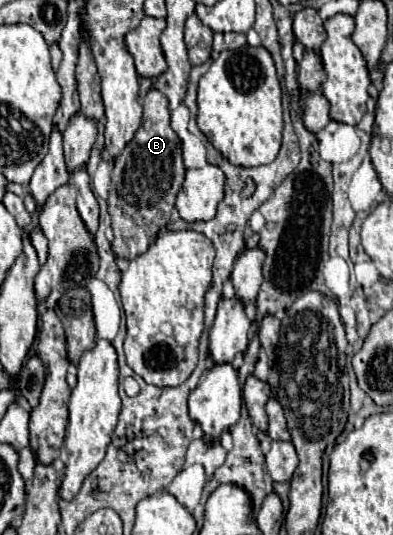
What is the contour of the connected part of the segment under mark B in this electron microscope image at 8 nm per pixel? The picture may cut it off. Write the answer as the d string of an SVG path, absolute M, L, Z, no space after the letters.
M150 88L144 98L144 116L142 124L136 130L134 138L124 146L124 150L114 158L110 170L112 186L108 196L108 212L112 216L112 250L118 258L132 260L140 252L146 252L150 238L156 238L160 228L164 228L174 210L174 200L184 182L184 164L182 164L182 146L178 134L170 126L170 108L168 98Z

